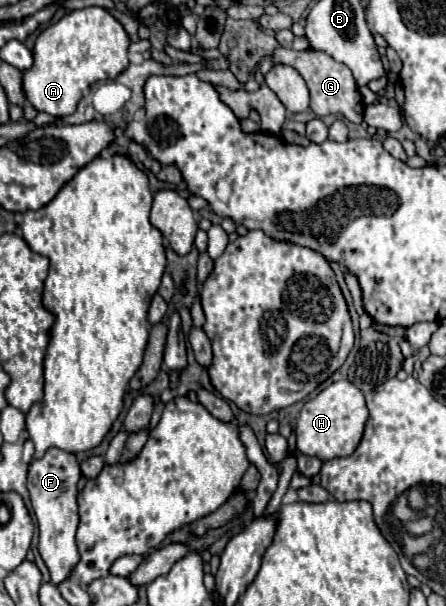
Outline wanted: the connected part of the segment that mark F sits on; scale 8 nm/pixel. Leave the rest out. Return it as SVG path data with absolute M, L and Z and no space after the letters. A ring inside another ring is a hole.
M50 448L40 460L32 460L28 468L28 492L40 530L38 552L50 570L54 586L70 578L70 572L76 568L76 562L80 560L76 548L78 480L80 480L80 466L76 462L76 456L58 448Z

